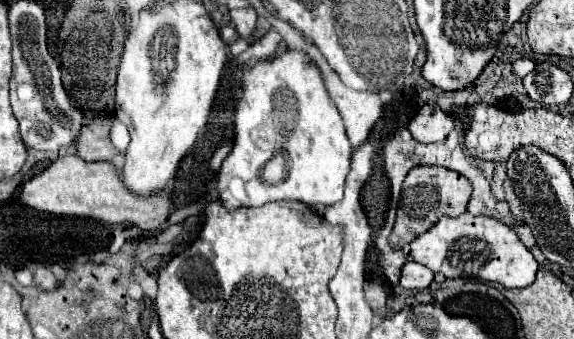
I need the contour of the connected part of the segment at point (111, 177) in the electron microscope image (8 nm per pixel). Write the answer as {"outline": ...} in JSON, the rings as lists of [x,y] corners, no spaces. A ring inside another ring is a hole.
{"outline":[[[70,153],[56,159],[42,173],[32,177],[22,185],[20,203],[54,215],[72,215],[72,217],[90,217],[106,223],[132,223],[142,229],[160,227],[170,209],[170,197],[160,193],[154,197],[136,197],[126,191],[122,179],[118,177],[112,163],[88,163],[78,155]]]}

